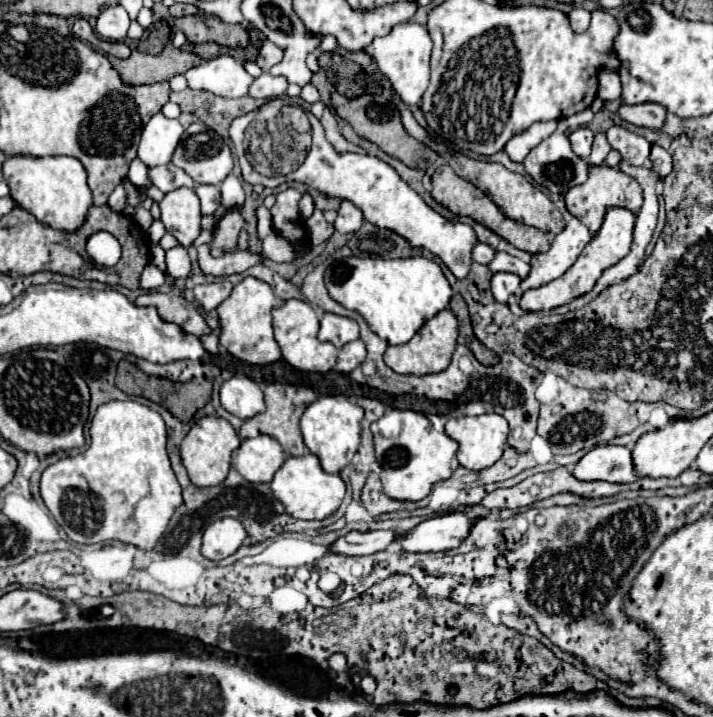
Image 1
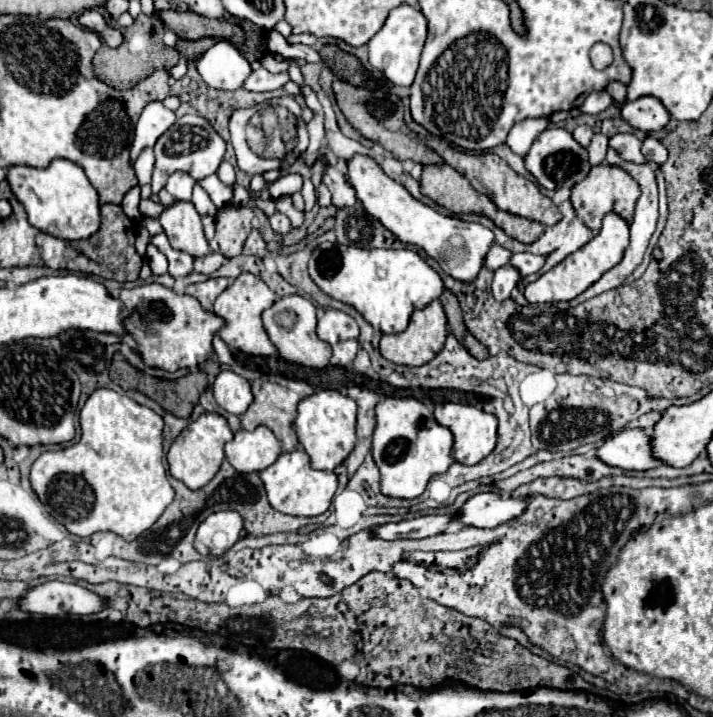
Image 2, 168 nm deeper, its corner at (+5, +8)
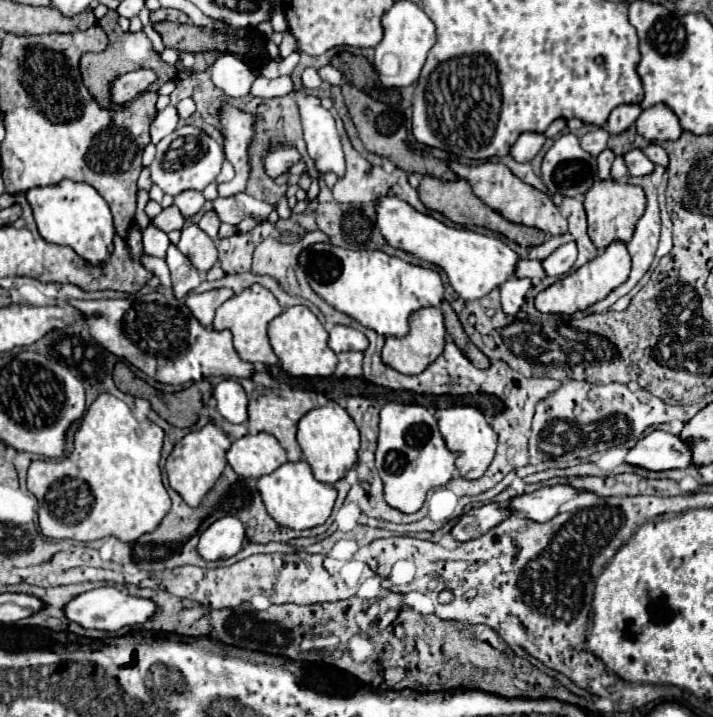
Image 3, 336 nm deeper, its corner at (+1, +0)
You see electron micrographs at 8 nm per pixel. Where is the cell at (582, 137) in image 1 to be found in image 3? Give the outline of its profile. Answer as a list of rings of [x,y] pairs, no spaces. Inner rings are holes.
[[[604,127],[596,129],[596,131],[590,131],[586,133],[582,139],[580,139],[580,145],[584,151],[588,151],[590,155],[598,155],[606,149],[606,141],[608,141],[608,131]]]

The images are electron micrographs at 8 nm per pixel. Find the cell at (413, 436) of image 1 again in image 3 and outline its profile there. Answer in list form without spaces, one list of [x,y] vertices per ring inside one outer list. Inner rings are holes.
[[[386,403],[380,411],[380,435],[378,435],[378,449],[376,449],[376,469],[384,483],[384,499],[390,507],[402,513],[416,513],[426,499],[426,493],[434,487],[446,485],[454,475],[454,461],[456,453],[452,453],[440,431],[436,417],[422,405],[402,405],[402,403]]]

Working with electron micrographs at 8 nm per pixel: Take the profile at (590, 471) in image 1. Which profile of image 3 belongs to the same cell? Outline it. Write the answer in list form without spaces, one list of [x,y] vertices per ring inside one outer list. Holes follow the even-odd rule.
[[[652,431],[628,451],[624,461],[628,465],[636,465],[648,471],[686,469],[690,467],[690,449],[676,435],[664,431]]]

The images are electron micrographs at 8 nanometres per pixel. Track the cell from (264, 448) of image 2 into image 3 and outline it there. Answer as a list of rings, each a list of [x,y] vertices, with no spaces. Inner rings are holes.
[[[258,433],[258,435],[244,435],[236,439],[226,453],[228,465],[240,477],[262,477],[270,475],[282,463],[286,463],[286,451],[280,447],[274,435]]]

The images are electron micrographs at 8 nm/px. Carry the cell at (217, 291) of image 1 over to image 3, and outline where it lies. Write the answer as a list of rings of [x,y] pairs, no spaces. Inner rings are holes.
[[[212,289],[212,291],[206,291],[206,293],[190,293],[186,297],[186,305],[188,309],[192,311],[192,315],[206,327],[212,327],[212,321],[214,321],[214,311],[234,295],[232,289]]]

